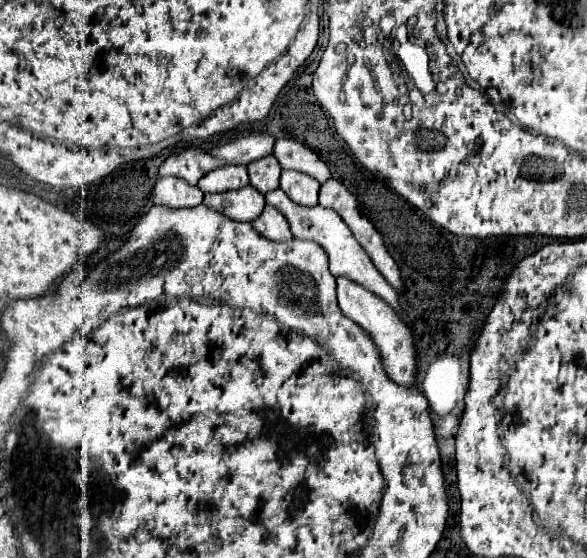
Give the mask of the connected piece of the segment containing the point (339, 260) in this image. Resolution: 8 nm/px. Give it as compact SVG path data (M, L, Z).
M276 188L276 190L272 190L272 192L266 192L264 196L266 196L266 202L268 202L268 204L276 206L276 208L286 216L294 238L312 240L312 242L320 244L320 246L326 250L328 260L330 260L330 272L332 272L334 276L344 274L344 276L352 278L354 282L362 284L362 286L368 288L370 292L374 292L374 294L378 294L380 298L388 300L388 304L390 304L396 312L400 312L396 290L394 290L394 288L384 280L384 276L374 268L374 264L370 262L370 258L368 258L368 254L364 252L364 248L356 242L356 238L352 236L350 228L342 222L342 218L340 218L334 210L322 208L322 206L298 206L298 204L292 202L280 188Z

